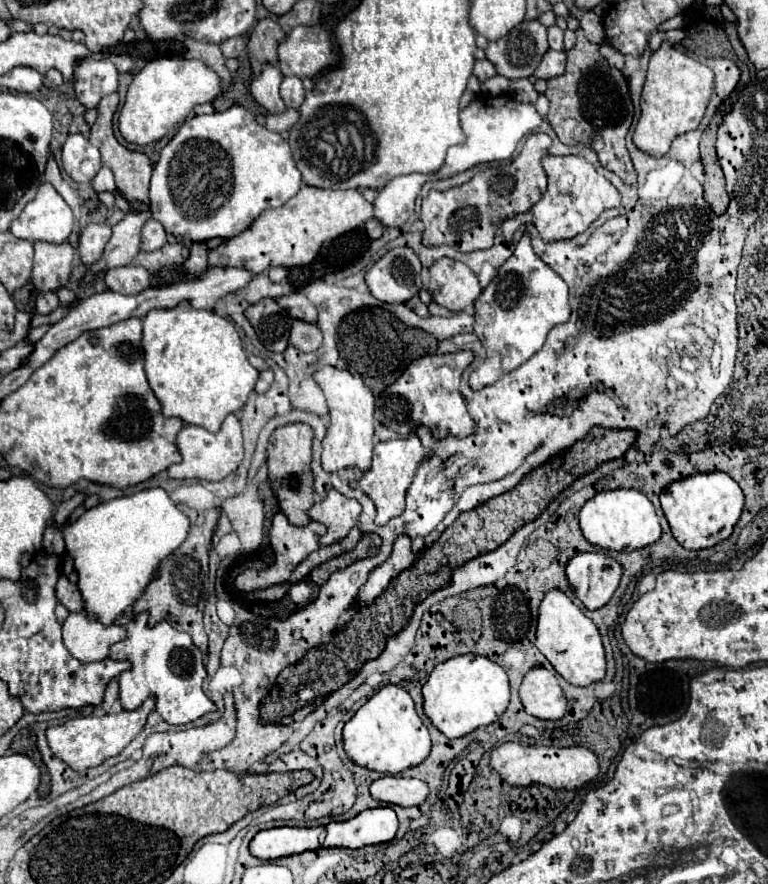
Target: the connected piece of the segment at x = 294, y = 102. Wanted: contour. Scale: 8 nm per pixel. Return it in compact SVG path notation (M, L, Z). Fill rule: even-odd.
M285 77L281 83L281 99L285 101L287 107L299 109L303 99L305 99L305 89L301 85L299 77Z

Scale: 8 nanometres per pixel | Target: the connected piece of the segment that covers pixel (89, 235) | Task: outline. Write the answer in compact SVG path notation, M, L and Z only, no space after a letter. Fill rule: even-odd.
M91 223L83 229L83 233L79 237L79 257L81 257L83 265L89 267L101 257L111 233L113 231L109 225L99 225L99 223Z

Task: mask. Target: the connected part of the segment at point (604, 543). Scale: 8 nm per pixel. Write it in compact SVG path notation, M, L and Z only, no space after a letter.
M615 489L615 491L599 491L593 499L589 499L581 513L581 531L583 537L601 549L611 551L635 551L655 543L661 537L661 525L651 501L635 489Z

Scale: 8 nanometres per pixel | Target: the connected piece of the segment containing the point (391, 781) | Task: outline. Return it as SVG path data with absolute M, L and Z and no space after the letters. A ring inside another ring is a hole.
M385 775L371 783L371 795L377 801L401 807L421 805L429 793L429 787L421 779L405 779L399 775Z

